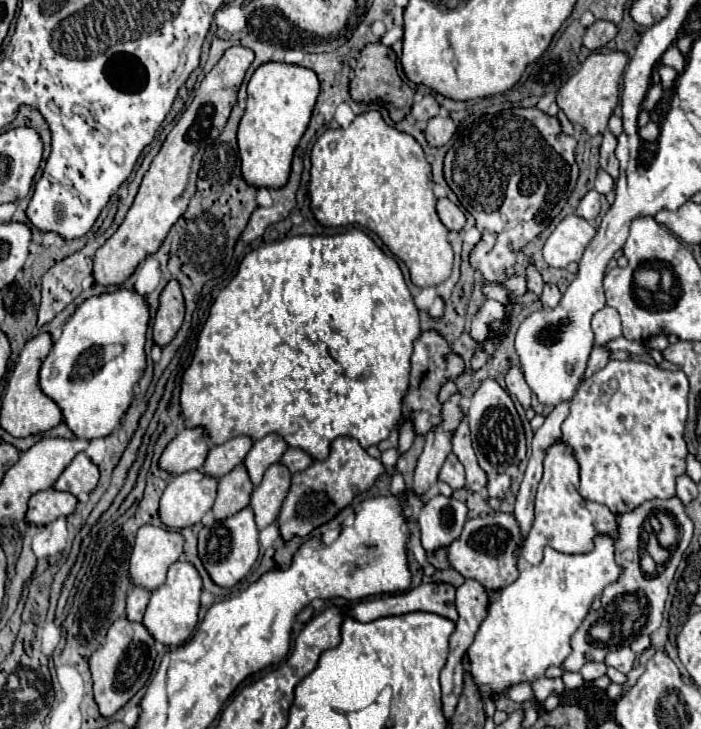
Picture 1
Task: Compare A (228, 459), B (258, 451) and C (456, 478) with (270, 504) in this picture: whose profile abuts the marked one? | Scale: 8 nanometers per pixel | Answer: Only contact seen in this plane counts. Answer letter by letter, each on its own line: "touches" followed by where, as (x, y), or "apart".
A: apart
B: touches (266, 470)
C: apart

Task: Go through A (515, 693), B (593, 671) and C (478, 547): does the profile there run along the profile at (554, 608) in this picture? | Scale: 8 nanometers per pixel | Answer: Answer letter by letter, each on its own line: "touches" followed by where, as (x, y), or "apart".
A: touches (516, 683)
B: apart
C: touches (513, 580)

